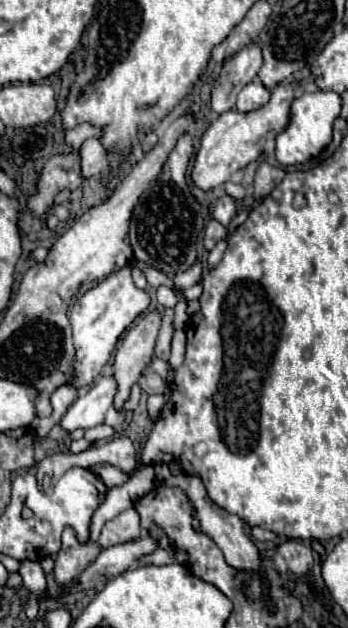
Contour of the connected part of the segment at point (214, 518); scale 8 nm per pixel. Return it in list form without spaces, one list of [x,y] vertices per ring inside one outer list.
[[[164,463],[154,465],[154,470],[158,481],[164,482],[168,486],[179,486],[188,494],[188,498],[192,500],[192,504],[194,504],[194,508],[198,512],[198,520],[200,520],[202,532],[208,534],[216,542],[216,546],[224,552],[224,558],[226,558],[226,562],[232,568],[244,570],[244,572],[250,572],[250,574],[260,574],[260,568],[262,568],[260,552],[258,552],[256,544],[244,534],[244,522],[238,516],[232,516],[230,512],[226,512],[224,508],[220,508],[216,502],[212,502],[208,498],[208,494],[206,494],[206,488],[202,486],[202,480],[198,476],[190,476],[184,473],[174,476],[167,464]]]

